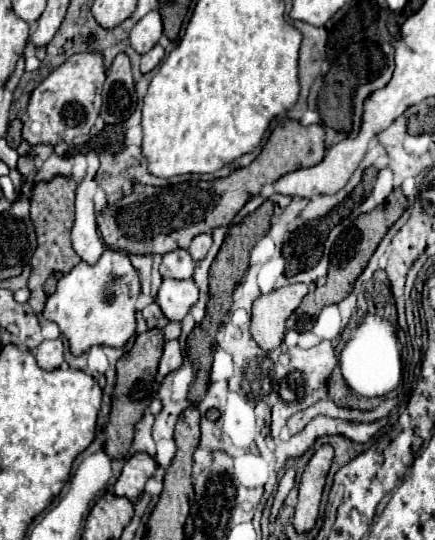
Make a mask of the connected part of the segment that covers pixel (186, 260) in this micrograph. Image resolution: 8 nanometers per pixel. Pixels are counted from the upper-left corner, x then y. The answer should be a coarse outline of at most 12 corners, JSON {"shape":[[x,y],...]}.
{"shape":[[187,250],[163,254],[163,278],[191,278],[195,268]]}

